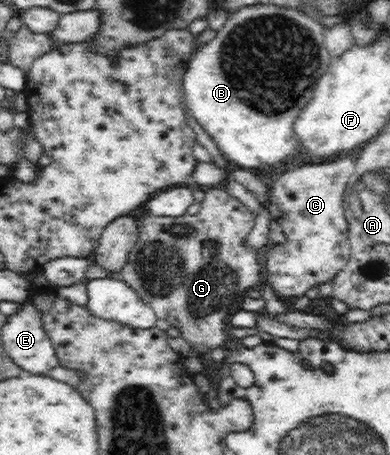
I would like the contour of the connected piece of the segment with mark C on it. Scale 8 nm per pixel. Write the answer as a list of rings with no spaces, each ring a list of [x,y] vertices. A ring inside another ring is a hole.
[[[340,157],[322,165],[304,165],[280,175],[274,185],[270,185],[267,195],[268,210],[282,227],[284,242],[268,242],[262,250],[264,266],[268,270],[268,285],[287,300],[304,296],[305,293],[320,285],[333,283],[338,271],[346,266],[350,259],[350,242],[348,242],[348,215],[344,215],[344,195],[353,194],[353,188],[359,184],[360,177],[354,177],[352,157]]]

